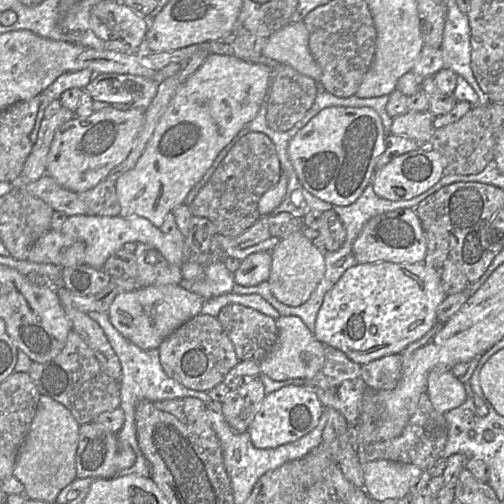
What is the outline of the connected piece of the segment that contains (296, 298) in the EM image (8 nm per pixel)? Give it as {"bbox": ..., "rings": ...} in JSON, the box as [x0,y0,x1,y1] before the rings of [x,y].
{"bbox":[267,231,325,306],"rings":[[[302,231],[281,239],[271,252],[272,266],[267,280],[272,295],[288,306],[305,303],[316,289],[325,273],[324,252],[311,243]]]}

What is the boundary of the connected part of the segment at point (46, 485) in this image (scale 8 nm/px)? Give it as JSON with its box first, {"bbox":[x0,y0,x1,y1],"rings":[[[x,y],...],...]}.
{"bbox":[13,394,79,503],"rings":[[[40,394],[35,416],[13,469],[13,477],[22,483],[28,499],[54,503],[59,492],[76,479],[75,455],[79,426],[63,404]]]}

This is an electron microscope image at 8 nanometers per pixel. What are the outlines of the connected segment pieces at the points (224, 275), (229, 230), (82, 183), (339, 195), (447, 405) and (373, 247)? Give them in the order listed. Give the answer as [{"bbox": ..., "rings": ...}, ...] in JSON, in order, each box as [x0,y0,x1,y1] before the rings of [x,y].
[{"bbox":[179,260,234,300],"rings":[[[213,260],[208,263],[202,279],[179,283],[181,287],[185,286],[190,291],[202,296],[204,300],[232,293],[234,284],[234,274],[226,268],[224,260]]]},{"bbox":[189,132,281,238],"rings":[[[249,132],[228,151],[189,205],[190,212],[192,216],[210,220],[218,234],[236,238],[261,217],[258,202],[266,191],[278,183],[281,173],[280,161],[271,139],[261,132]]]},{"bbox":[46,108,144,193],"rings":[[[105,108],[88,117],[75,116],[62,124],[56,129],[47,154],[46,174],[61,187],[76,193],[95,187],[128,156],[142,128],[144,112]]]},{"bbox":[288,106,385,206],"rings":[[[331,106],[313,116],[290,140],[288,156],[303,188],[334,206],[349,206],[371,184],[377,159],[385,149],[385,133],[379,115],[371,108]]]},{"bbox":[426,367,467,413],"rings":[[[434,367],[429,371],[426,393],[440,413],[460,406],[467,397],[464,383],[446,367]]]},{"bbox":[352,209,426,264],"rings":[[[399,209],[371,218],[353,242],[352,253],[360,264],[423,262],[426,255],[426,236],[415,210]]]}]

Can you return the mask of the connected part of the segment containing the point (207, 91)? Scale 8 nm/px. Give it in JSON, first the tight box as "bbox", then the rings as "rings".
{"bbox":[116,54,271,228],"rings":[[[210,54],[172,97],[136,165],[116,180],[119,215],[137,215],[160,228],[166,215],[183,204],[188,193],[212,166],[220,151],[256,117],[270,83],[271,68],[267,65],[246,62],[234,55]]]}

